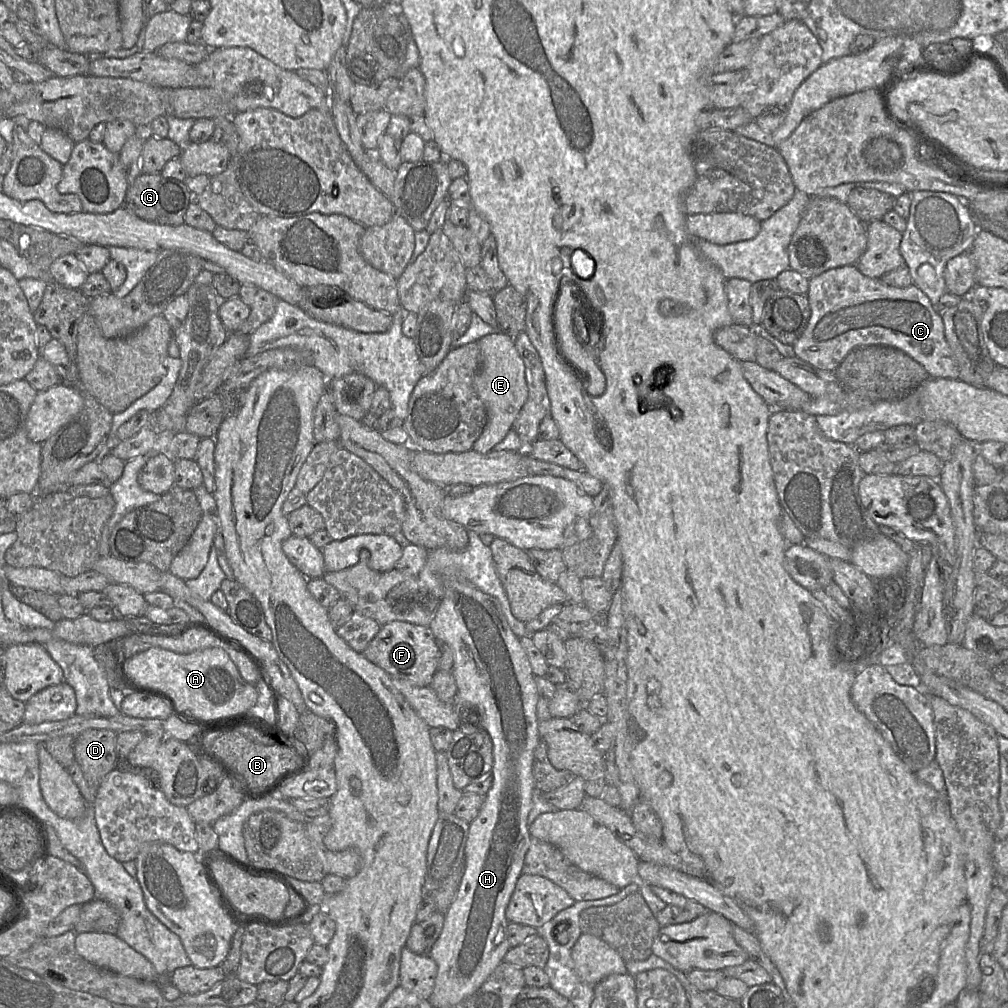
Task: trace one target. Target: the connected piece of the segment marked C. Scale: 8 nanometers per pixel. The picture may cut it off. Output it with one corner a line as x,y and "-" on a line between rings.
855,266
830,269
809,279
807,293
810,318
807,327
793,344
796,357
816,369
835,372
843,359
854,349
867,346
887,346
903,351
920,363
932,378
958,380
958,366
945,337
942,318
929,298
915,285
899,288
886,285
881,279
864,276

